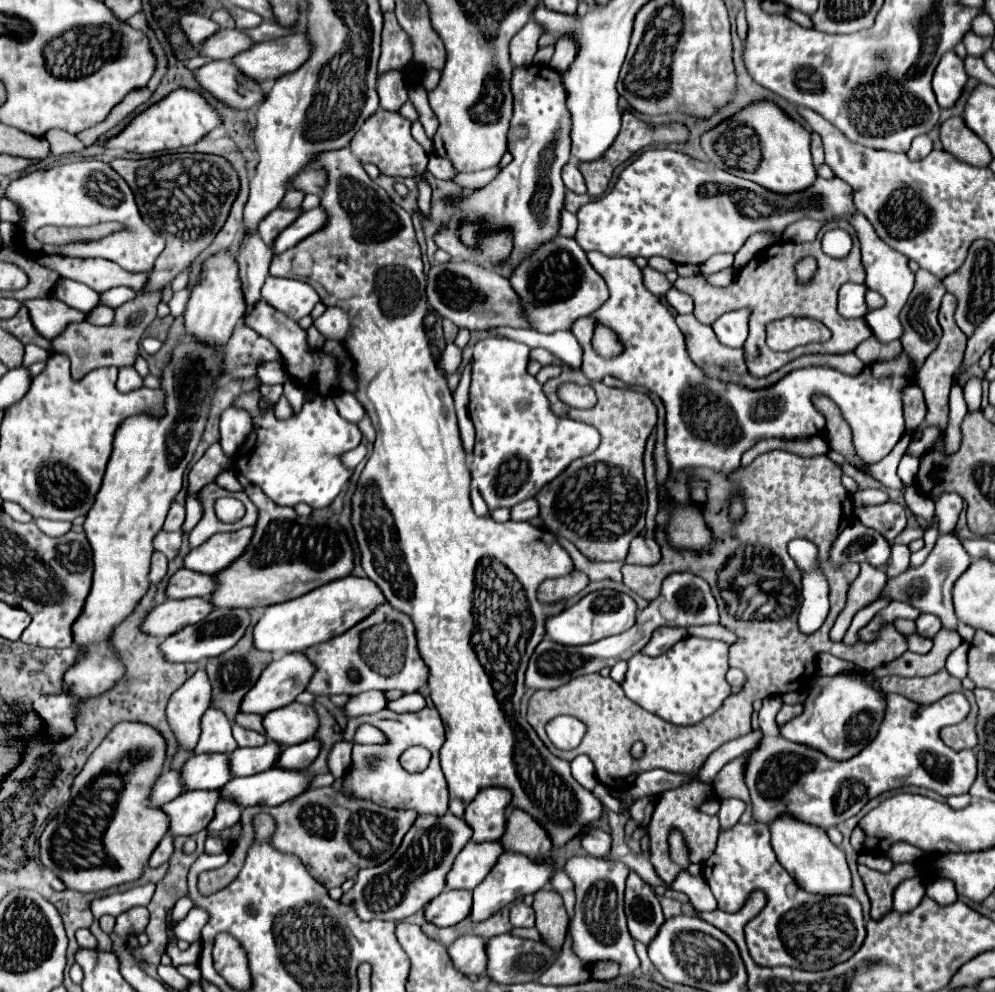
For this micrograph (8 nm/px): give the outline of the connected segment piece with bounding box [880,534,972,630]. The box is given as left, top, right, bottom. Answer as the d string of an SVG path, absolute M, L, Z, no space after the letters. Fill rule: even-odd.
M954 534L948 536L938 536L932 552L928 554L928 558L924 560L924 564L920 566L908 566L902 574L892 576L886 580L886 586L880 592L880 598L888 598L888 602L906 602L914 608L918 608L920 612L932 612L942 620L942 628L948 630L956 630L958 626L958 618L954 614L952 608L952 586L958 580L958 576L962 576L962 572L970 566L972 558L968 556L968 552L962 548L960 540Z

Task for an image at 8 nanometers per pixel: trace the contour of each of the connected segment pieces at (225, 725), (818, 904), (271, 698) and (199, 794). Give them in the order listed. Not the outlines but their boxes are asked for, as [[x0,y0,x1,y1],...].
[[196,708,238,754],[702,822,866,970],[242,652,316,716],[162,790,220,836]]

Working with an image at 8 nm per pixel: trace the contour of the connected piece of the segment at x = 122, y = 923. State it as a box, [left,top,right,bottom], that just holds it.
[114,906,148,938]

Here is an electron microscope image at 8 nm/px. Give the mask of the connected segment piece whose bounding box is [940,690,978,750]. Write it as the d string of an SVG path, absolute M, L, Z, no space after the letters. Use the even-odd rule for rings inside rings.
M965 690L964 695L968 698L972 710L966 716L966 720L962 720L956 726L946 726L944 730L940 730L940 738L942 742L952 748L952 750L962 750L962 748L974 748L978 744L978 736L976 736L976 718L978 718L978 706L974 702L974 694L970 690Z

